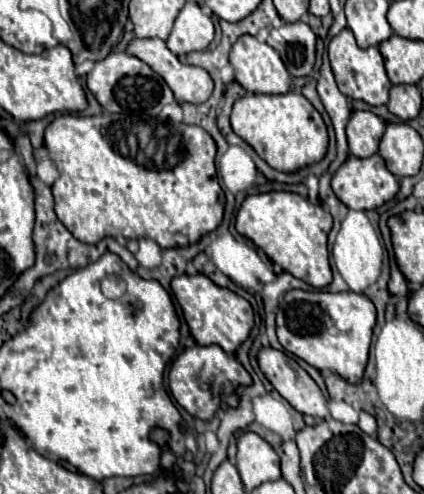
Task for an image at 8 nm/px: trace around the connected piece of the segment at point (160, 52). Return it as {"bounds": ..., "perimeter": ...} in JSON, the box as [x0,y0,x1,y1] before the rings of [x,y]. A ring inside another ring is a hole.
{"bounds":[126,37,214,103],"perimeter":[[[152,37],[152,39],[132,39],[126,47],[126,53],[128,55],[134,55],[138,59],[142,59],[146,65],[150,65],[166,83],[168,87],[174,91],[178,103],[204,103],[210,95],[212,95],[212,89],[214,89],[214,83],[212,79],[208,79],[208,73],[200,67],[192,67],[192,65],[184,65],[180,63],[180,59],[176,55],[172,55],[172,51],[166,47],[166,43],[158,37]]]}

